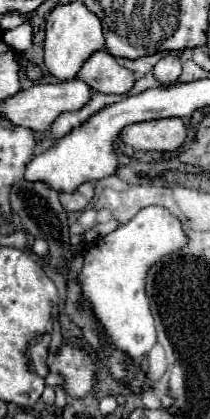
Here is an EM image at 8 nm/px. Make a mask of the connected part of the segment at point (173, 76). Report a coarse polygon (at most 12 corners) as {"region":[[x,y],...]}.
{"region":[[167,53],[153,67],[159,83],[171,85],[181,75],[181,61]]}

